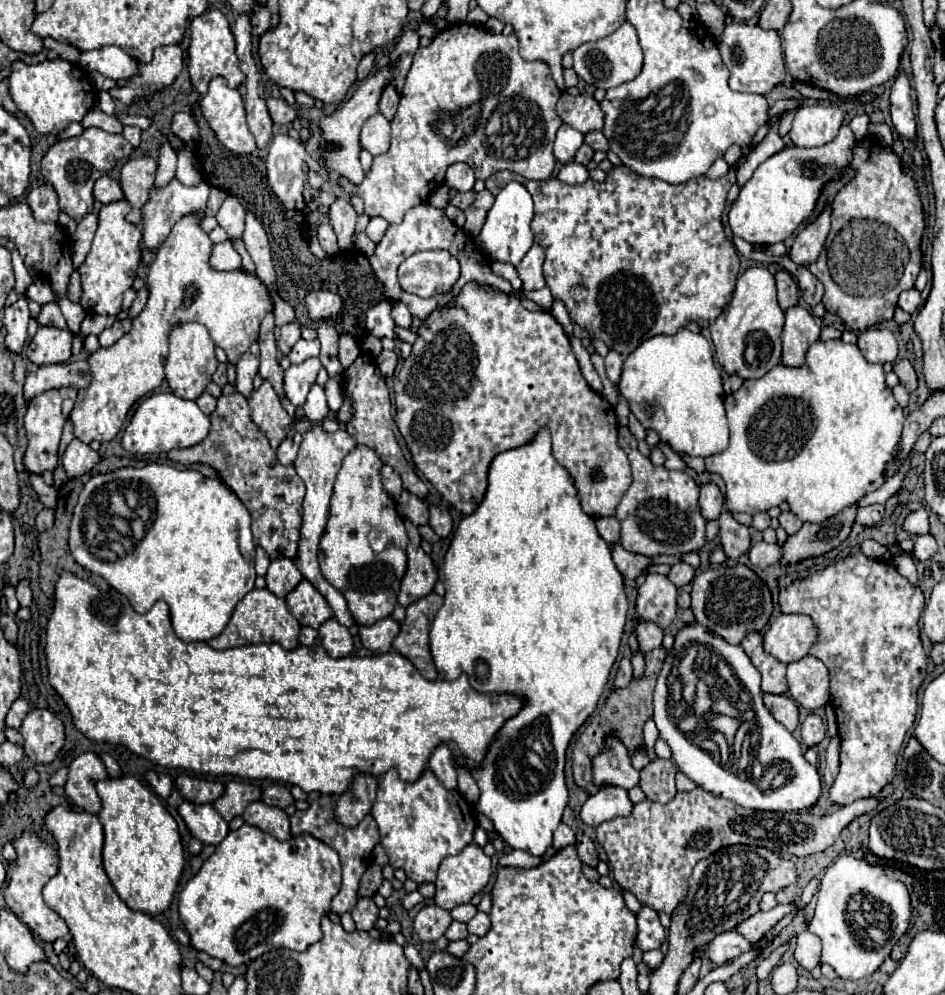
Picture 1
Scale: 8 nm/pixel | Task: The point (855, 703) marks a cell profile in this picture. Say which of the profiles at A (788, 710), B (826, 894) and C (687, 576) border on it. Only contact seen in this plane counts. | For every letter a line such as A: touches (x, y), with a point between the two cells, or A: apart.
A: apart
B: apart
C: apart

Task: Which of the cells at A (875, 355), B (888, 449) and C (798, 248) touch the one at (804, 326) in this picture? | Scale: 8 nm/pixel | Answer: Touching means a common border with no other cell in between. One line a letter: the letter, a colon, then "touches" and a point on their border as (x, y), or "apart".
A: apart
B: touches (805, 358)
C: apart

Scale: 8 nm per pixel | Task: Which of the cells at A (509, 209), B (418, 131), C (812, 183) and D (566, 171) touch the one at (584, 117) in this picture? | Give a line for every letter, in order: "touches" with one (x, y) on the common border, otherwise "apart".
A: apart
B: touches (556, 109)
C: apart
D: apart

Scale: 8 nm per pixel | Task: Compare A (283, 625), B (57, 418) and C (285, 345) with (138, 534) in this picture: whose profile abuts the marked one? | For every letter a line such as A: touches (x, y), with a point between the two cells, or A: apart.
A: touches (231, 614)
B: apart
C: apart

